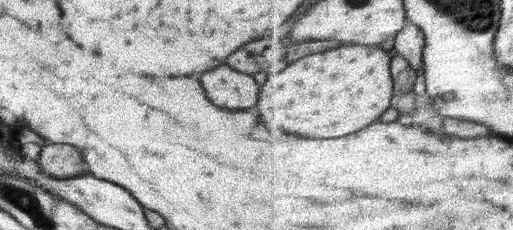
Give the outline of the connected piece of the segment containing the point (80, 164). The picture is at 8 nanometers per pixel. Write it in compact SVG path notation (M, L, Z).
M51 142L47 145L44 144L37 162L43 172L52 177L78 177L83 172L88 173L88 166L83 154L71 144Z

